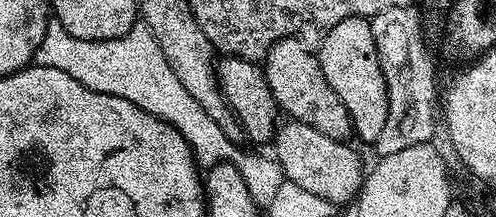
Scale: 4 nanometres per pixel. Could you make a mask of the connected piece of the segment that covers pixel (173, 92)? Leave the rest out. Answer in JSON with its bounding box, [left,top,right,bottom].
[33,19,286,199]

